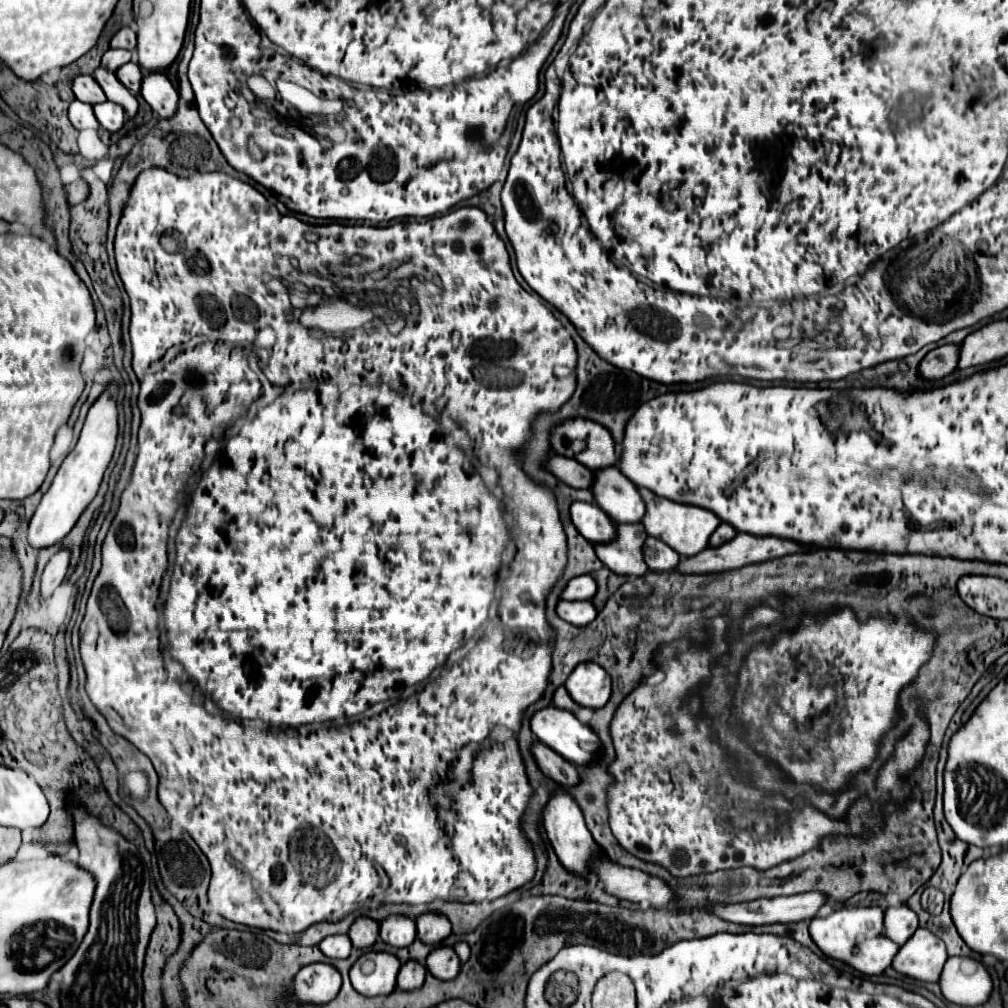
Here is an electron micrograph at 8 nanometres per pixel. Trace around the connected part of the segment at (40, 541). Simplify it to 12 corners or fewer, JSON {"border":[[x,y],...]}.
{"border":[[117,402],[89,408],[29,524],[29,544],[61,542],[113,458]]}

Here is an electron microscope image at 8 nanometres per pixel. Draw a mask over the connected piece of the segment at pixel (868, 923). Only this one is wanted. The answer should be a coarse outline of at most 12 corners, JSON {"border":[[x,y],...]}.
{"border":[[841,908],[813,918],[817,948],[863,974],[881,974],[899,946],[883,910]]}

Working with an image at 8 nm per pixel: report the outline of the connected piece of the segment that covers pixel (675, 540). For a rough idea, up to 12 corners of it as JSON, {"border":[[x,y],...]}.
{"border":[[637,488],[641,524],[681,556],[707,548],[721,520]]}

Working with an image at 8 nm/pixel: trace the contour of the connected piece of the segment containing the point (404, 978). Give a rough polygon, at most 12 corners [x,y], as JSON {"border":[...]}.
{"border":[[409,960],[401,966],[397,986],[401,990],[419,988],[425,982],[423,962]]}

